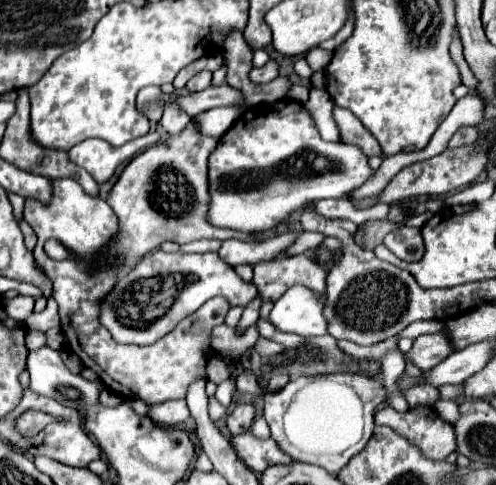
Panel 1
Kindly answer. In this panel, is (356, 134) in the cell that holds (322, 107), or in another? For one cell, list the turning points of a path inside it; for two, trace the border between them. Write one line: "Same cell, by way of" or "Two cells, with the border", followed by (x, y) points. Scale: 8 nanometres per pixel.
Two cells, with the border (335, 105), (333, 109), (333, 117), (336, 121), (336, 124), (338, 125), (338, 128), (340, 129), (342, 142)

